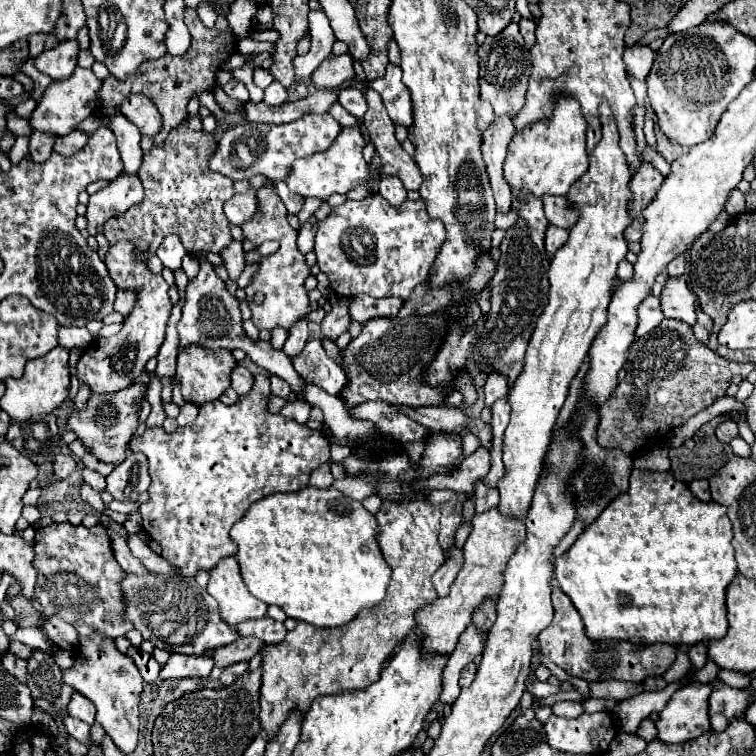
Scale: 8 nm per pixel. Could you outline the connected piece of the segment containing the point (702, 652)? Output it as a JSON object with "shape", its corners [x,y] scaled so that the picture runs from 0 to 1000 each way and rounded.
{"shape":[[[927,849],[927,852],[919,852],[911,857],[909,862],[914,878],[919,878],[919,884],[930,884],[933,876],[935,876],[935,854]]]}

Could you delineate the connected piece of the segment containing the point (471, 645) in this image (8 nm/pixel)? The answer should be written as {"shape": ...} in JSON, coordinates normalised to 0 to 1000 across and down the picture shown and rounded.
{"shape":[[[623,825],[607,844],[607,852],[602,857],[602,862],[594,868],[594,876],[589,881],[586,889],[586,915],[583,923],[586,931],[599,931],[602,923],[607,921],[607,892],[610,884],[623,876],[631,865],[639,862],[642,854],[642,839],[634,839],[634,833]]]}

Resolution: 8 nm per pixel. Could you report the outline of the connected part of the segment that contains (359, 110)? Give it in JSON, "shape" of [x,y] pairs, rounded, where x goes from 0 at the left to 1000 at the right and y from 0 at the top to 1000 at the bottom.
{"shape":[[[456,116],[456,119],[448,124],[446,135],[448,135],[459,148],[464,148],[464,151],[472,153],[472,156],[480,156],[480,151],[485,148],[485,135],[483,135],[483,130],[480,130],[480,122],[472,119],[472,116]]]}

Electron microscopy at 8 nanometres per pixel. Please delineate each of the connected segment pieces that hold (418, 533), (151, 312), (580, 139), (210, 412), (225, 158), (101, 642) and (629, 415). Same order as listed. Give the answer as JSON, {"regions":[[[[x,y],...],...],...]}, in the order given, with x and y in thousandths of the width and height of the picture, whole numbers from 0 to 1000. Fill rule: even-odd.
{"regions":[[[[554,653],[554,659],[544,659],[544,664],[507,664],[504,675],[496,680],[496,688],[501,693],[501,704],[499,704],[501,725],[507,730],[507,738],[517,749],[517,770],[512,775],[512,786],[509,786],[507,796],[501,796],[485,807],[478,807],[475,817],[470,817],[470,823],[459,823],[459,828],[443,828],[438,833],[417,831],[417,828],[406,828],[406,823],[396,823],[393,831],[385,833],[374,849],[348,857],[348,878],[345,878],[348,907],[345,907],[343,952],[356,976],[369,966],[372,955],[377,955],[380,944],[388,937],[396,937],[403,944],[409,931],[419,921],[446,918],[454,913],[480,913],[501,897],[507,878],[520,868],[520,860],[533,849],[533,844],[549,828],[552,804],[557,804],[560,799],[578,791],[570,762],[589,743],[586,728],[578,714],[581,683],[583,683],[581,669],[565,664],[562,653]]],[[[152,320],[139,336],[139,352],[155,384],[176,384],[181,389],[181,399],[176,410],[168,415],[160,437],[147,447],[134,447],[128,452],[120,452],[102,479],[104,503],[112,505],[126,521],[144,521],[163,516],[187,497],[187,492],[192,489],[192,479],[210,466],[218,450],[218,431],[226,415],[221,373],[216,370],[213,362],[202,362],[194,354],[194,349],[179,341],[179,328],[173,325],[173,320],[157,320],[157,323]]],[[[729,124],[731,151],[721,159],[702,161],[702,167],[684,172],[673,188],[673,201],[665,217],[668,238],[676,246],[681,262],[694,265],[697,257],[716,262],[718,257],[747,259],[758,241],[763,241],[779,222],[779,204],[774,193],[776,161],[769,151],[766,135],[753,124]]],[[[337,495],[337,511],[335,511],[335,516],[332,516],[327,524],[321,524],[313,534],[298,537],[298,534],[290,532],[290,529],[284,529],[284,532],[271,532],[271,534],[263,537],[263,550],[258,553],[258,561],[245,563],[245,566],[237,563],[229,574],[221,574],[221,571],[218,571],[216,566],[210,566],[210,563],[194,566],[187,577],[176,577],[176,582],[168,587],[168,595],[171,595],[171,598],[176,598],[176,601],[179,601],[179,598],[187,598],[187,601],[194,603],[194,611],[197,611],[197,630],[200,630],[197,661],[194,661],[194,667],[187,667],[187,669],[184,669],[184,677],[187,677],[187,683],[189,683],[189,701],[194,701],[194,706],[197,706],[205,717],[210,717],[210,722],[213,722],[213,728],[216,728],[216,730],[213,730],[216,738],[221,738],[229,749],[237,749],[237,757],[242,757],[245,762],[258,762],[263,754],[276,757],[276,754],[284,751],[284,746],[287,746],[290,741],[295,741],[295,738],[300,738],[300,735],[311,735],[313,722],[311,722],[311,717],[306,714],[303,701],[306,701],[306,696],[308,696],[313,688],[319,688],[319,683],[329,675],[329,669],[337,667],[340,661],[345,661],[348,656],[356,656],[356,653],[364,653],[364,651],[388,651],[388,648],[403,646],[406,638],[409,638],[411,622],[417,622],[422,614],[427,614],[427,611],[435,608],[435,585],[425,577],[422,569],[411,569],[411,566],[406,566],[403,561],[393,561],[390,556],[382,556],[382,553],[377,556],[372,548],[356,548],[356,545],[351,542],[357,522],[358,517],[354,500],[344,495]]],[[[406,151],[406,156],[396,156],[382,164],[348,164],[348,161],[316,161],[303,167],[295,180],[287,185],[287,198],[276,209],[276,222],[282,228],[290,228],[295,233],[303,233],[306,238],[329,238],[332,233],[351,233],[356,238],[380,238],[380,230],[385,230],[385,220],[393,209],[411,206],[417,201],[433,198],[440,185],[448,180],[451,164],[440,159],[440,153],[433,151]]],[[[123,839],[118,844],[107,844],[99,878],[83,889],[83,902],[91,905],[97,913],[118,923],[128,937],[128,955],[139,963],[139,968],[149,976],[155,989],[165,997],[173,997],[181,987],[181,968],[184,968],[184,918],[189,913],[189,897],[168,865],[160,865],[147,844],[136,844],[136,839]]],[[[880,421],[866,437],[861,437],[861,442],[845,447],[829,466],[829,497],[816,508],[811,524],[792,542],[792,587],[800,593],[821,593],[832,603],[851,590],[874,587],[890,566],[956,526],[967,497],[979,496],[987,501],[997,485],[993,479],[962,479],[927,455],[917,444],[914,431]]]]}

